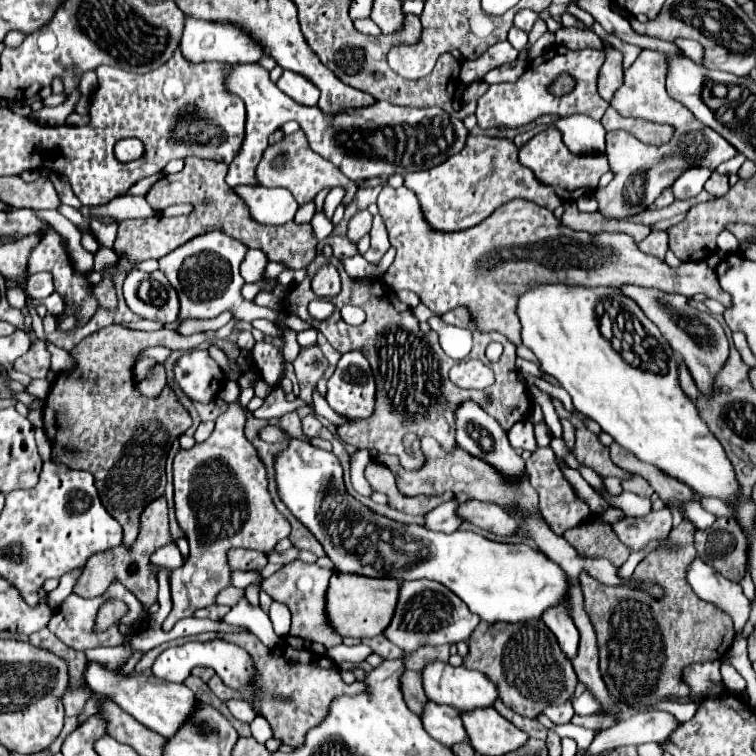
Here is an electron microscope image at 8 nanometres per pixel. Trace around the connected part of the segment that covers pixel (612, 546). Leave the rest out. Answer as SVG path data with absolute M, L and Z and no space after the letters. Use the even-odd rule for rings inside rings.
M586 521L564 533L564 539L578 549L580 555L604 557L614 565L622 565L628 559L628 549L618 541L610 525Z

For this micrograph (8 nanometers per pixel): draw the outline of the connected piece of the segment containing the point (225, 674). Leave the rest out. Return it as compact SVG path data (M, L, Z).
M214 639L214 641L206 641L206 643L190 641L190 643L184 643L184 645L168 647L154 661L152 675L160 677L164 681L170 681L170 683L184 683L190 677L190 671L194 667L212 667L222 679L224 685L228 685L234 691L240 691L244 701L248 701L248 705L256 711L256 705L260 701L258 697L254 697L254 695L260 695L260 687L254 687L254 681L258 681L258 671L256 671L254 661L250 659L250 653L246 653L246 649L242 649L234 643L222 641L222 639Z

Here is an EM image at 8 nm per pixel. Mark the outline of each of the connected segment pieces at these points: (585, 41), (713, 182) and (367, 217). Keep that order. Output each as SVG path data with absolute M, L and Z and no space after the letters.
M562 27L556 33L556 43L566 45L568 49L586 49L586 47L596 47L602 49L604 43L600 41L600 37L594 31L584 31L584 29L566 29Z
M712 173L712 177L706 181L706 191L712 195L712 197L722 197L726 195L730 189L728 185L728 177L726 175L720 175L720 173Z
M360 211L356 213L352 219L350 219L350 225L348 225L348 237L358 243L364 235L370 233L370 225L372 225L372 215L370 211Z

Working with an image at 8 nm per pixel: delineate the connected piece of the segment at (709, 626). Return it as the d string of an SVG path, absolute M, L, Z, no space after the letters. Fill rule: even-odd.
M682 521L678 527L674 527L668 535L672 547L660 547L652 555L648 555L638 567L636 567L636 583L638 581L654 581L660 589L664 589L662 601L650 597L650 593L642 591L620 591L620 587L602 585L590 575L582 573L578 577L582 595L584 595L584 609L594 625L596 639L598 639L598 655L600 655L600 673L608 687L608 693L618 701L634 709L646 709L652 705L658 705L662 701L680 699L690 695L690 687L682 681L682 669L692 663L704 663L720 659L734 641L734 627L732 619L716 609L712 603L702 601L688 585L686 581L686 569L690 567L690 561L696 557L694 549L694 525L690 521Z

